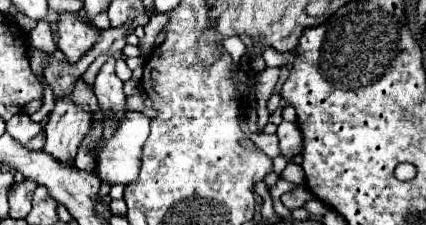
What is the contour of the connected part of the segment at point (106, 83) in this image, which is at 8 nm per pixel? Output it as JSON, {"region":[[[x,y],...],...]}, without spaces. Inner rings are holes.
{"region":[[[109,57],[109,61],[99,69],[97,79],[95,79],[95,97],[99,101],[99,107],[103,111],[103,139],[111,139],[115,133],[113,121],[121,119],[125,111],[125,91],[123,91],[123,81],[115,75],[115,59]]]}

